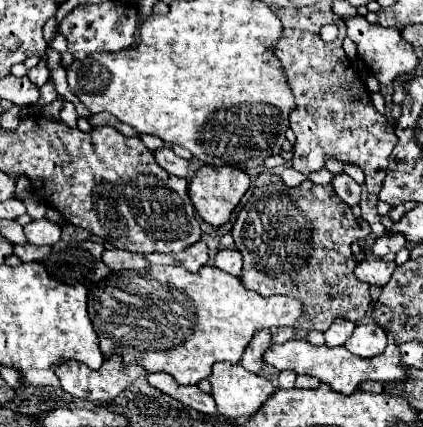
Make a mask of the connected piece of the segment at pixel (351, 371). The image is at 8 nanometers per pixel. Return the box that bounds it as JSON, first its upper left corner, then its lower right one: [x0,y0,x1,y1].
[263,331,407,395]

